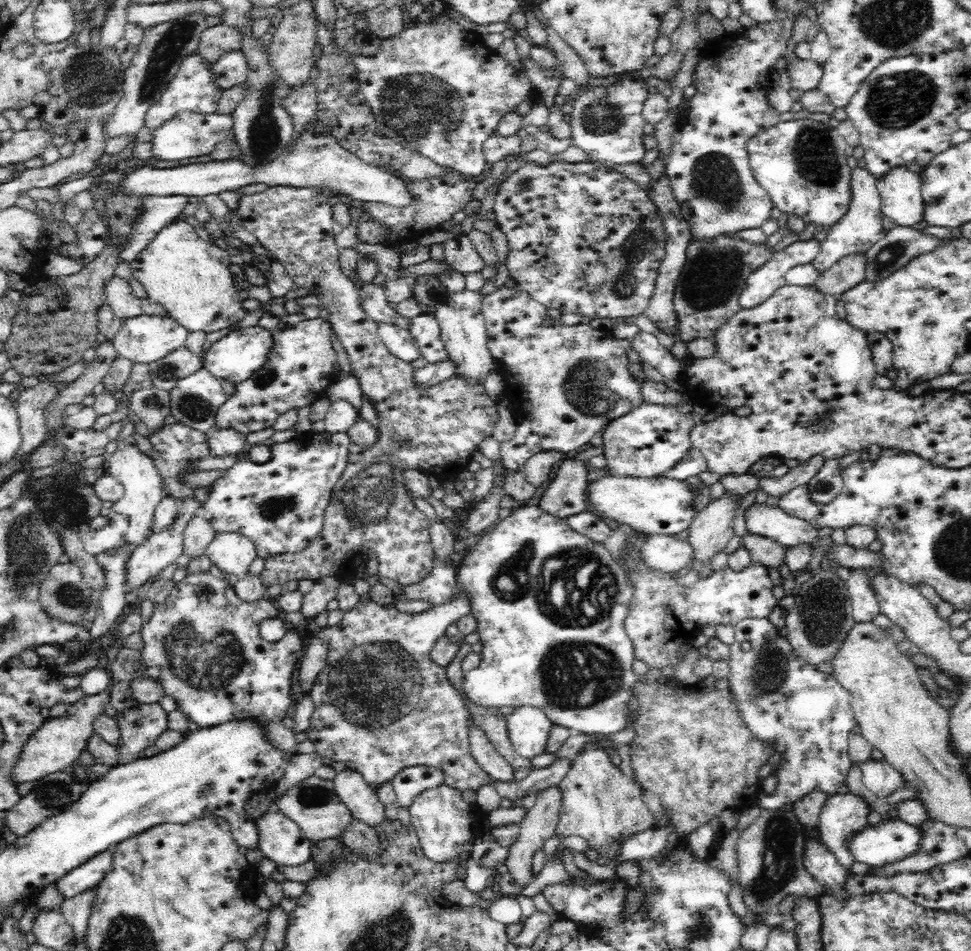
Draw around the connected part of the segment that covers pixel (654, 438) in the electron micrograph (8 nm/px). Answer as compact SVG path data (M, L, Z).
M642 403L628 414L611 420L603 430L603 452L609 475L650 479L662 477L676 466L692 448L690 430L695 426L690 413L682 413L676 405Z

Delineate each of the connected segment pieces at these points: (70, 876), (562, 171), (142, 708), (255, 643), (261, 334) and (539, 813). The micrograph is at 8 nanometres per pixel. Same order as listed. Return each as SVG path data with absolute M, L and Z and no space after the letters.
M112 848L96 854L60 878L56 883L58 890L67 899L88 890L88 888L96 888L97 884L104 878L105 872L112 868L112 860L114 860Z
M524 161L518 170L505 178L496 194L493 209L496 214L495 222L500 231L506 234L510 248L508 259L506 260L506 267L510 271L511 278L518 284L520 289L530 293L530 296L535 301L540 302L545 307L556 308L562 314L574 313L580 315L582 318L588 316L591 320L594 318L624 319L628 318L628 316L643 314L654 294L659 269L666 257L665 241L667 240L667 233L665 232L659 209L641 185L627 179L627 177L610 167L590 163L590 161L578 163L554 161L546 166L534 161Z
M158 703L140 704L136 709L114 717L120 728L121 740L115 747L119 753L116 766L142 758L142 750L152 747L160 734L168 729L168 712Z
M210 571L196 572L196 574L187 574L186 577L172 588L170 595L167 596L164 603L155 604L155 609L148 621L144 621L138 637L143 638L144 646L139 651L140 657L144 659L147 667L159 666L161 668L160 682L167 696L172 696L178 702L179 711L182 712L189 720L194 728L204 728L217 726L230 720L258 720L262 723L271 721L280 722L285 715L293 711L295 697L292 693L292 674L296 670L296 666L300 662L304 654L304 642L302 637L298 636L292 627L288 626L288 630L284 636L276 642L268 642L260 637L260 622L269 618L276 618L279 609L274 606L272 599L269 597L255 600L254 602L244 602L238 598L234 587L226 579L213 576Z
M255 325L230 332L227 336L216 340L203 360L203 367L207 368L216 378L229 380L233 384L244 382L253 372L264 366L269 353L274 347L273 333Z
M550 786L550 788L538 791L534 806L520 822L520 834L518 834L516 842L506 849L507 856L503 858L503 863L508 868L507 876L511 878L511 883L514 886L525 887L532 882L532 858L538 850L543 850L544 842L555 834L562 799L560 789L557 786Z

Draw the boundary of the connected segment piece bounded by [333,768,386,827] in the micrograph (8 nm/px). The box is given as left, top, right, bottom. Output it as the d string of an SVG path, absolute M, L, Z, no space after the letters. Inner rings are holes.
M346 768L333 778L336 794L351 810L353 819L365 825L380 827L385 822L384 805L376 791L368 786L364 777L356 769Z

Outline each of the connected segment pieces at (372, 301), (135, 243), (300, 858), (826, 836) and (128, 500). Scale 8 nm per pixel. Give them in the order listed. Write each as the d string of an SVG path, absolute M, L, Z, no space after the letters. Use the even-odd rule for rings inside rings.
M364 283L359 287L362 309L378 324L392 323L410 331L410 318L399 314L395 306L388 302L384 289L373 283Z
M149 196L140 198L143 205L141 216L135 220L131 236L123 247L120 258L122 262L130 263L156 237L162 228L183 217L189 197Z
M270 809L260 819L255 819L259 829L258 850L262 852L263 857L270 858L277 865L298 866L308 862L311 858L310 848L314 842L306 838L304 832L284 814L278 810Z
M849 791L830 795L819 815L816 836L834 854L839 864L846 868L848 875L854 874L851 866L855 860L848 850L847 842L852 835L867 827L870 812L864 798Z
M129 437L123 441L116 441L117 450L107 455L104 472L110 473L125 489L125 495L117 500L110 513L124 514L129 520L129 527L124 535L127 544L137 544L139 547L144 544L150 534L150 528L153 526L153 514L158 503L162 500L164 481L157 471L151 456L141 452L133 438Z

